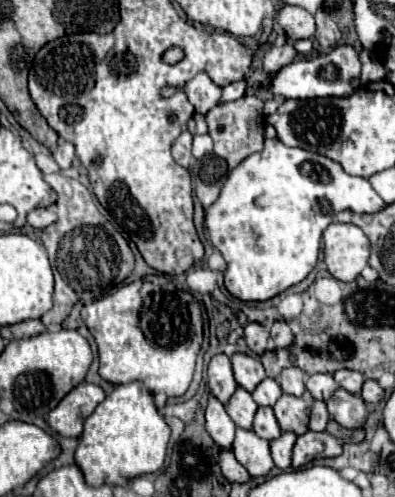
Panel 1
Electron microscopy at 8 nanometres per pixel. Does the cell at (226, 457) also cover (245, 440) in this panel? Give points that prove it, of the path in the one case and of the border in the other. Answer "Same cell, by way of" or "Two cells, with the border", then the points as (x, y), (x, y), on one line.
Two cells, with the border (233, 450), (238, 463), (253, 478)

